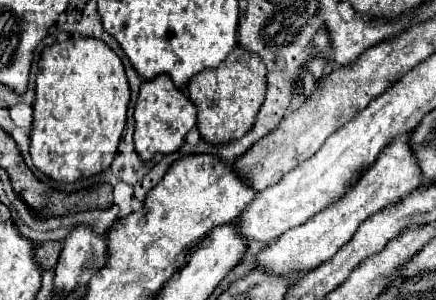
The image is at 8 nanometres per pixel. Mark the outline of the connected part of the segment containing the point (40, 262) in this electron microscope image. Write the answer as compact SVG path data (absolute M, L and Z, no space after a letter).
M46 241L34 249L34 263L40 269L54 269L60 257L60 251L62 251L62 245L58 241Z

